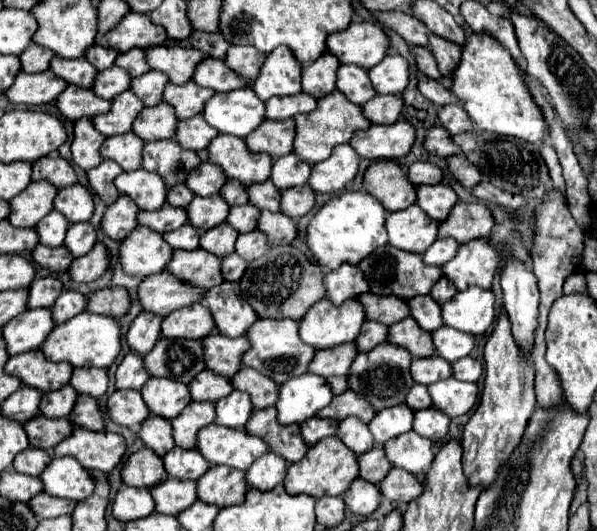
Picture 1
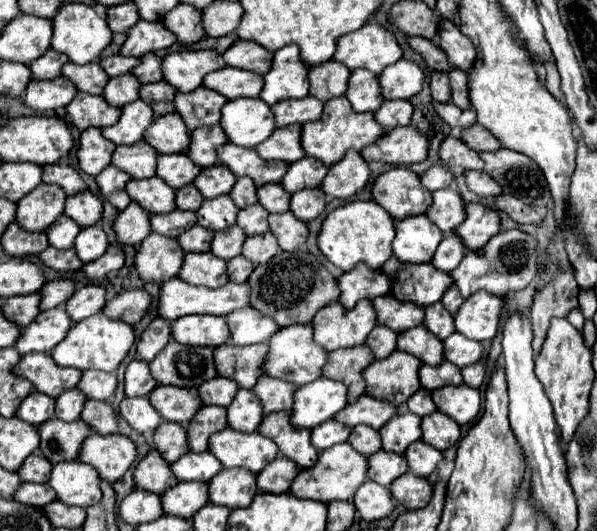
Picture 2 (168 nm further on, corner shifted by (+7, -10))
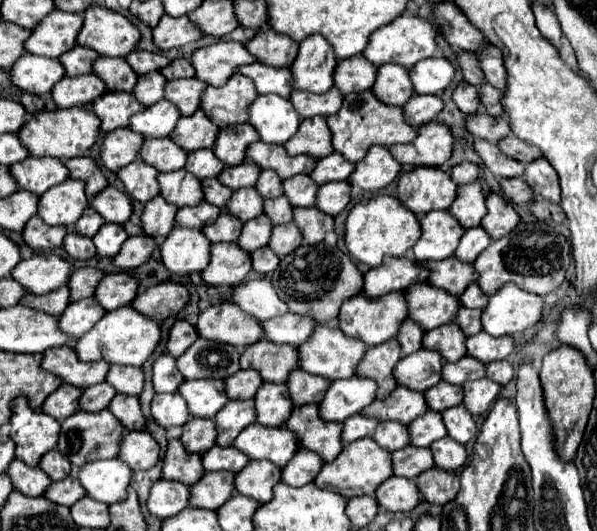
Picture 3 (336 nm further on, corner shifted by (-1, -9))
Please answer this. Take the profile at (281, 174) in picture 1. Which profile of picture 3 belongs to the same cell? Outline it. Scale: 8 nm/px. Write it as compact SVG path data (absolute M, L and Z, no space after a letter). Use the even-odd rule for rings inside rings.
M332 153L324 159L318 161L316 169L310 173L310 177L318 183L318 185L324 185L324 183L330 183L330 181L344 181L348 179L348 175L354 171L354 163L342 159L342 155L338 153Z

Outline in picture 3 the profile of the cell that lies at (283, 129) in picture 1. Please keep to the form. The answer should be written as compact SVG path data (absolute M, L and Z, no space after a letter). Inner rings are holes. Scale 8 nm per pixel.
M312 117L304 119L298 133L284 143L286 151L290 155L310 155L316 159L322 159L334 151L330 143L330 129L326 127L326 117Z

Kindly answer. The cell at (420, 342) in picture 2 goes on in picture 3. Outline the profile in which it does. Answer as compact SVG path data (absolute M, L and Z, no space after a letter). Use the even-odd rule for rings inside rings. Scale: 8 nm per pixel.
M446 323L438 329L426 331L422 345L426 349L440 351L444 361L458 361L466 355L466 335L456 323Z

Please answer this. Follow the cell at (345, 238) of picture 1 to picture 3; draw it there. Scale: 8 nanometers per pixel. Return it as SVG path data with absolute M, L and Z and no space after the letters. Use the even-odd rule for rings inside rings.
M374 195L366 203L354 205L346 219L346 247L356 261L362 261L370 267L378 267L386 255L408 255L420 235L420 219L416 217L416 213L406 209L394 195Z

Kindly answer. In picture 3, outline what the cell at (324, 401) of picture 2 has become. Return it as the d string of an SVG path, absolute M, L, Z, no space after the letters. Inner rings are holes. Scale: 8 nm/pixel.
M366 377L338 379L326 391L320 403L320 415L324 421L342 423L350 415L356 415L364 407L368 407L376 399L376 391L378 391L378 385L374 385L374 379L366 379Z

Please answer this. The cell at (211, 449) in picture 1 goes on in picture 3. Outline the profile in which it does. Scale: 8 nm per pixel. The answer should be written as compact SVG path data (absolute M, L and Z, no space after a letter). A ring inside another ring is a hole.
M252 423L236 437L234 447L250 459L268 459L274 465L284 467L300 445L296 435L286 427L262 427L260 423Z

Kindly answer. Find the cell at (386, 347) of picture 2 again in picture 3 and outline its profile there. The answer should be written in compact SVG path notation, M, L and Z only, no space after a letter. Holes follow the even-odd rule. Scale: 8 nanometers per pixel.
M406 319L396 335L398 343L402 345L402 355L410 355L410 353L416 353L418 349L422 349L422 335L424 331L412 321L412 319Z

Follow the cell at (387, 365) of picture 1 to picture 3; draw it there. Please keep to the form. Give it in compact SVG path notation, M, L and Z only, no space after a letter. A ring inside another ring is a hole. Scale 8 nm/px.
M420 349L398 361L394 377L404 387L426 391L442 381L442 355L438 351Z

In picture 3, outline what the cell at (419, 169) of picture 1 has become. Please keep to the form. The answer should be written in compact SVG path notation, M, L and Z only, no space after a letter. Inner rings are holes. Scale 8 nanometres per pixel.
M464 161L464 163L460 163L460 165L456 165L456 167L452 169L452 179L454 179L458 185L474 183L474 181L478 179L478 175L480 175L478 165L476 165L476 163L468 163L468 161Z

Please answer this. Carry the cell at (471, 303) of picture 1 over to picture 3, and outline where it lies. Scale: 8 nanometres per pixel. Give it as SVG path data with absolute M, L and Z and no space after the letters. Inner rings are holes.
M506 283L496 295L490 297L482 315L482 327L494 337L522 333L544 317L542 297L522 291L514 283Z

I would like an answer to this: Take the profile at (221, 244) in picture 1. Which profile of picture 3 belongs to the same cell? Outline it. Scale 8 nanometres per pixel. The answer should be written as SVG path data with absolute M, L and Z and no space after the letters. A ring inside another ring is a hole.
M266 215L254 217L244 223L244 229L242 229L238 243L246 251L256 251L258 247L266 247L270 241L270 235L272 235L272 227L274 225L270 223L270 219Z

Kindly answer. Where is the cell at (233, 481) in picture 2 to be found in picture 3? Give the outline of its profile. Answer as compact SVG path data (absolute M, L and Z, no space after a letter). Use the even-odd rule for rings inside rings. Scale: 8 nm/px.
M250 461L236 475L236 491L256 499L258 503L268 503L272 499L272 487L280 483L280 467L270 461Z

